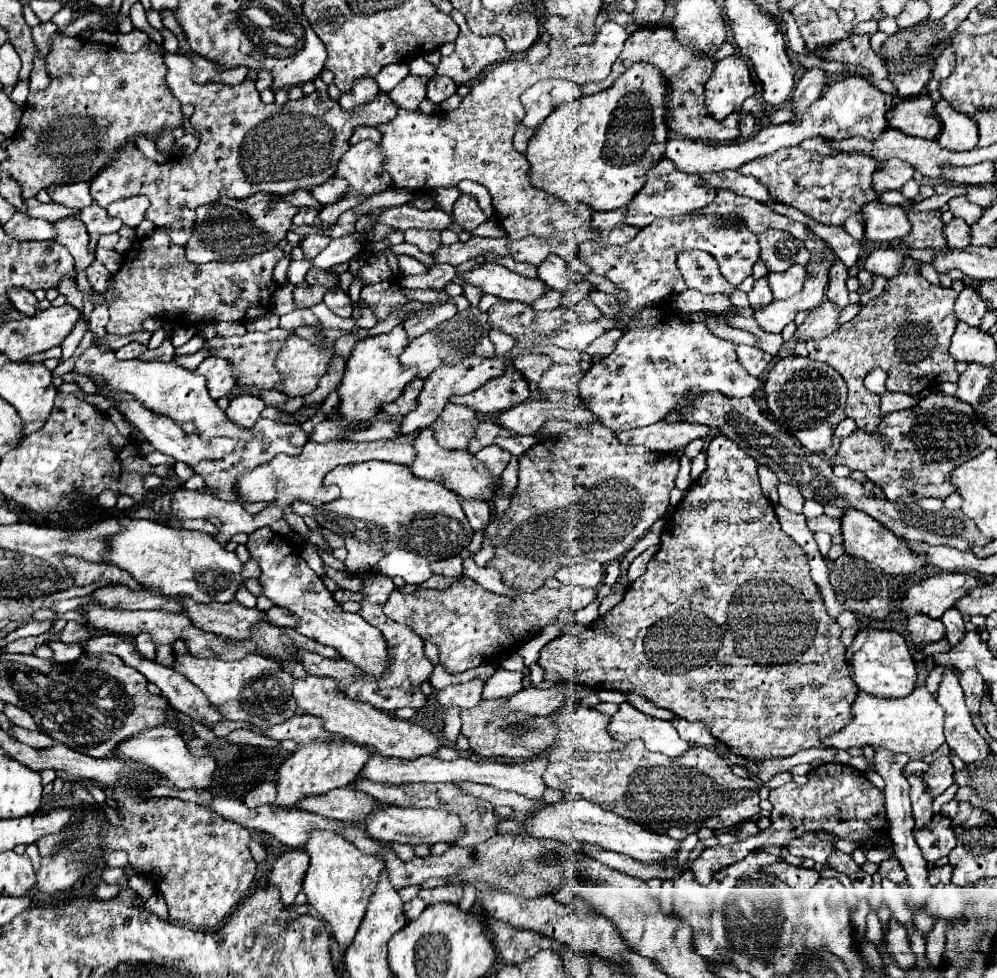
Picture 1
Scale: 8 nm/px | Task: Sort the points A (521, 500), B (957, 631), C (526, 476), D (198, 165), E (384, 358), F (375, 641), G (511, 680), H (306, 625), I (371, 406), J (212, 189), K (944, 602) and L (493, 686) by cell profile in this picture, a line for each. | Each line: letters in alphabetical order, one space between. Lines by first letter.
A C
B
D J
E I
F H
G L
K

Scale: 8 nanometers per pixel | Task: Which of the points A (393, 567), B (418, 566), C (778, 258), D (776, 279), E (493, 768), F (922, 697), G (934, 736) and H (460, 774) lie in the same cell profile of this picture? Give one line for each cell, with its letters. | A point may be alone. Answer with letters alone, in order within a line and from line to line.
A B
C
D
E H
F G

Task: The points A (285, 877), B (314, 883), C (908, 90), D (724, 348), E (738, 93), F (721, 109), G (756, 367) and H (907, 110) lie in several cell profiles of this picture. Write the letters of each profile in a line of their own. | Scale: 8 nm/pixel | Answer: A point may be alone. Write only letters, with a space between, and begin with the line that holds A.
A
B
C
D
E F
G
H

